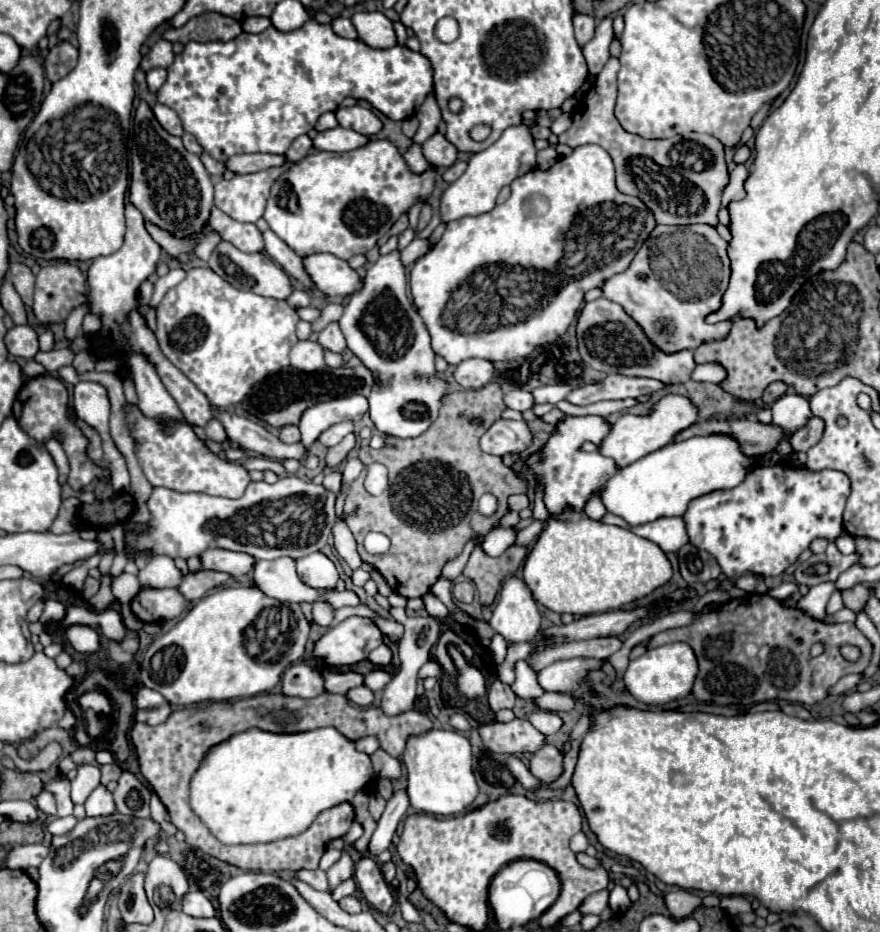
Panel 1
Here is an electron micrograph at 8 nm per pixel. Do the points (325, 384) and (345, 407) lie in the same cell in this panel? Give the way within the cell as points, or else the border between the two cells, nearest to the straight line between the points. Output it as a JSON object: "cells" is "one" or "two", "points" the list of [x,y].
{"cells":"two","points":[[297,425],[301,414],[319,402],[352,395],[367,397]]}

